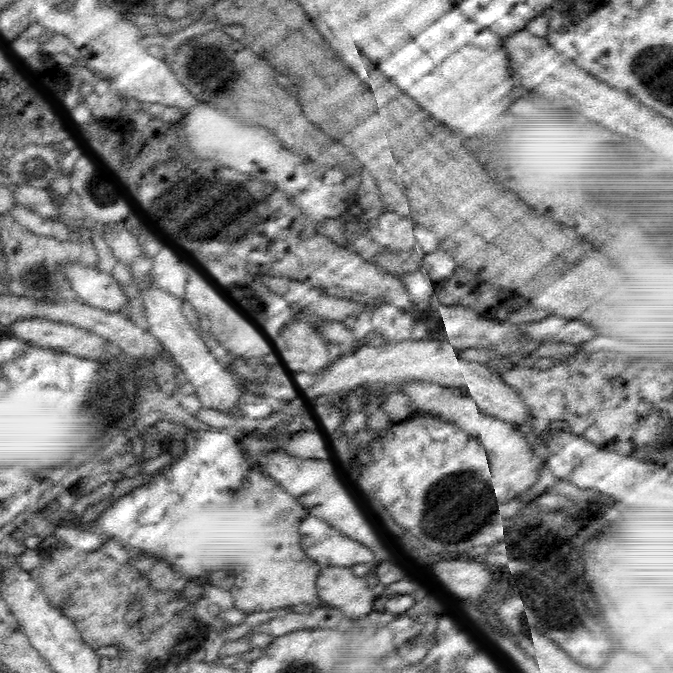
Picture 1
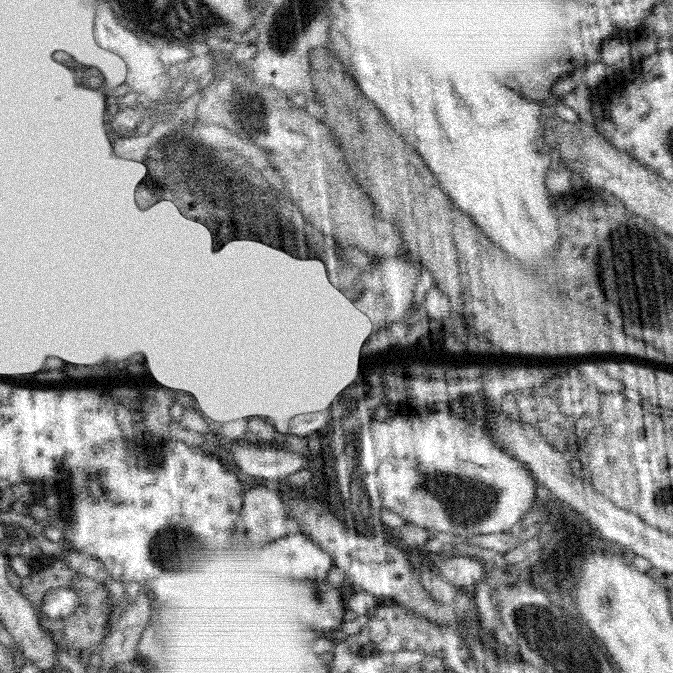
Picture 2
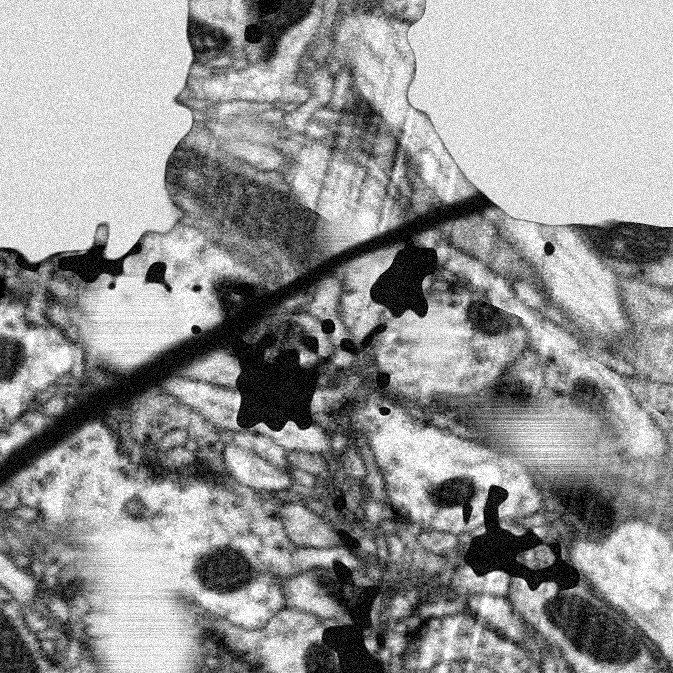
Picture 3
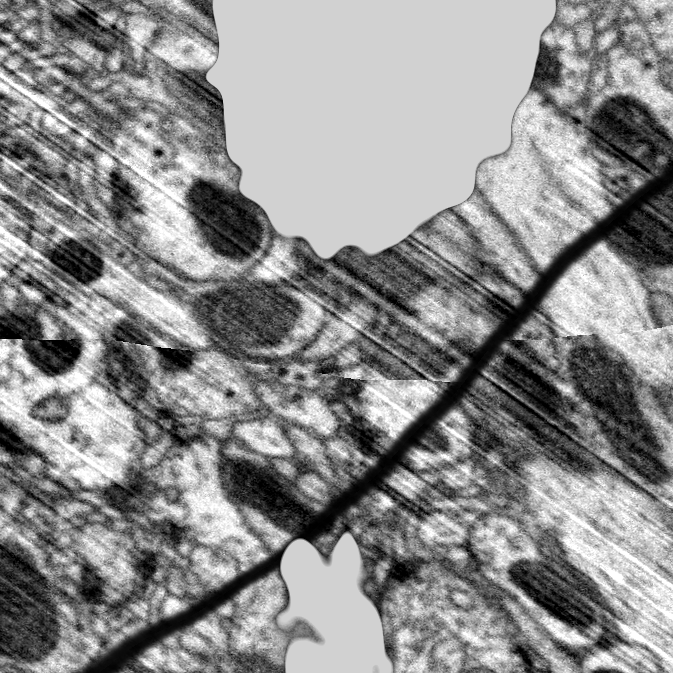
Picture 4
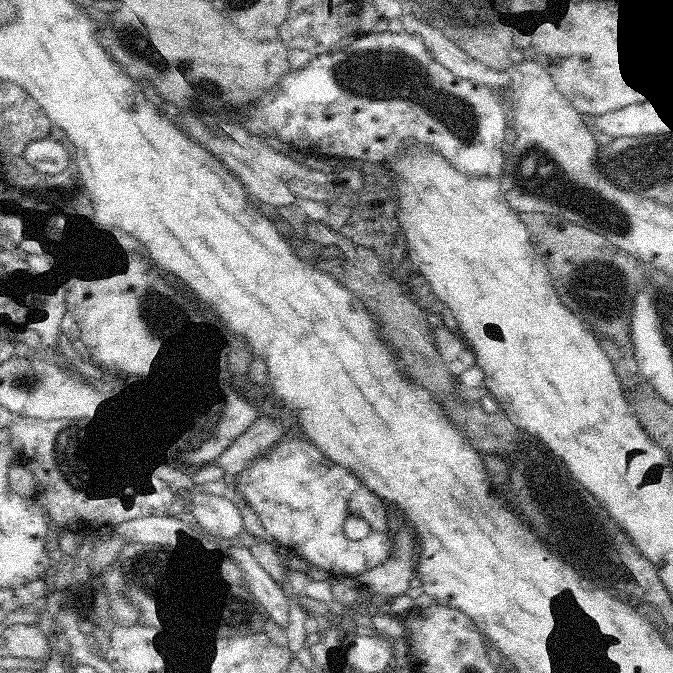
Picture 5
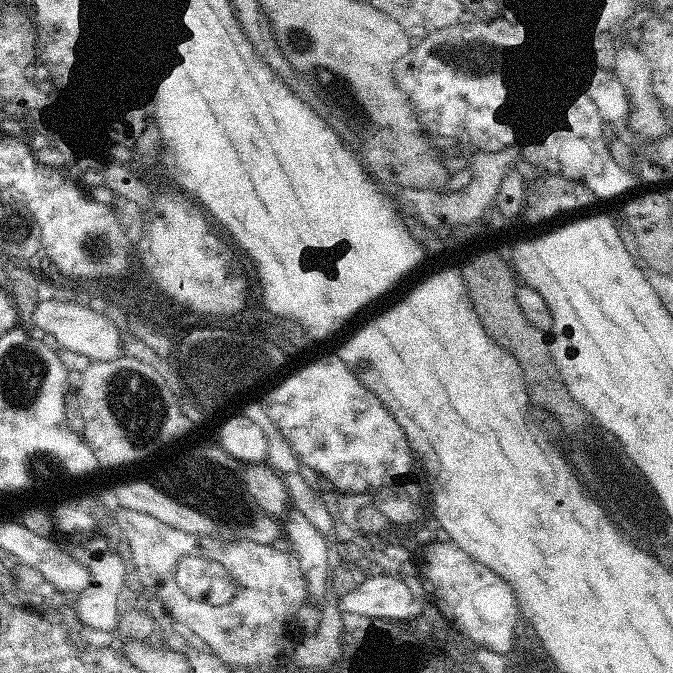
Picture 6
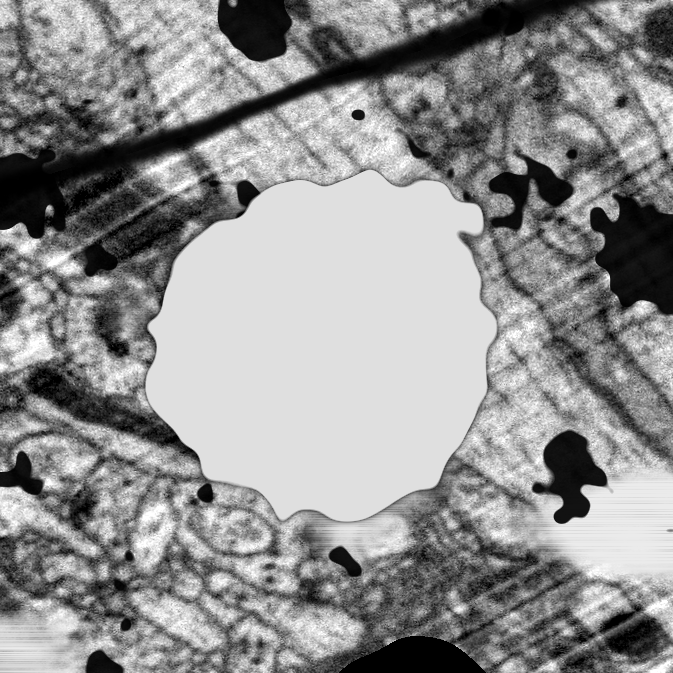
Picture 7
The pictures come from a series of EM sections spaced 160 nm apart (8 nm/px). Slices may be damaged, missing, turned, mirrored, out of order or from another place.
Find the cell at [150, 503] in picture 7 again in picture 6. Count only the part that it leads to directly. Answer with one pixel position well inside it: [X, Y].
[98, 608]

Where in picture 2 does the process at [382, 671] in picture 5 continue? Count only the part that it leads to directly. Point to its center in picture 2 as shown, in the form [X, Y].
[460, 573]

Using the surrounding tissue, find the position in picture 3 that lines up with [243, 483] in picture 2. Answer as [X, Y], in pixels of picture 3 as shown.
[272, 496]

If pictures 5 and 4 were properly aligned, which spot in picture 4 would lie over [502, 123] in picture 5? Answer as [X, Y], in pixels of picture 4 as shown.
[592, 75]

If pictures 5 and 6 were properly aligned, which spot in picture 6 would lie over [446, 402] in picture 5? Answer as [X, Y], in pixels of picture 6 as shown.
[488, 332]

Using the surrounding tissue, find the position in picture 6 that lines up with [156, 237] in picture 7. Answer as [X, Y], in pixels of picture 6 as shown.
[171, 326]

